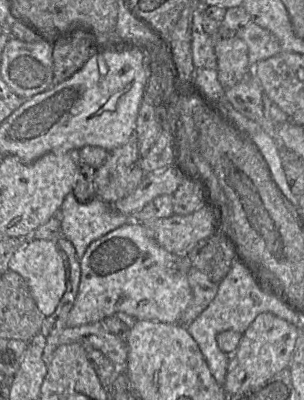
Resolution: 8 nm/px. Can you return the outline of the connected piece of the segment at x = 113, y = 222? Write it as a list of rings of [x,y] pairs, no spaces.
[[[72,191],[64,198],[57,215],[62,237],[74,245],[79,260],[94,240],[130,221],[130,216],[115,210],[112,204],[96,196],[80,203]]]

